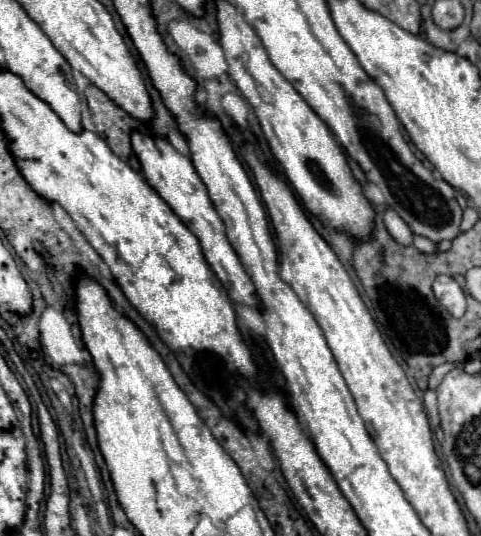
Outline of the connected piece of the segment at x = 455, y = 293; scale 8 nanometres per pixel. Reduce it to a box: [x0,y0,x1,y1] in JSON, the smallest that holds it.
[433,277,465,319]

